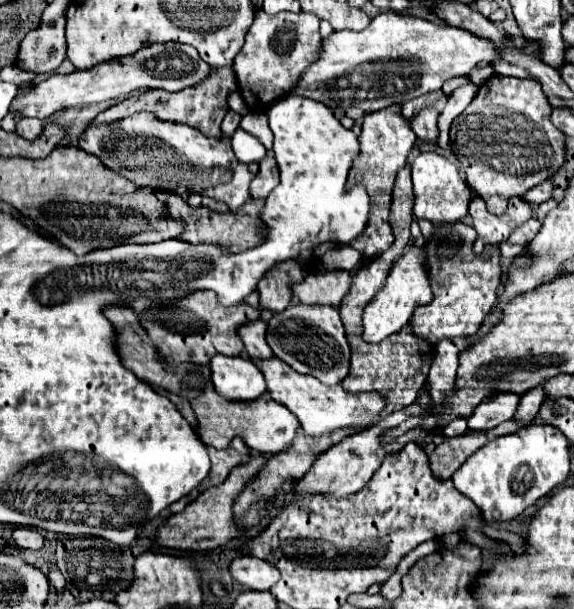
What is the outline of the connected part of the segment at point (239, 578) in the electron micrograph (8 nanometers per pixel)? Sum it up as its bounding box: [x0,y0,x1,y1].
[230,556,280,590]

